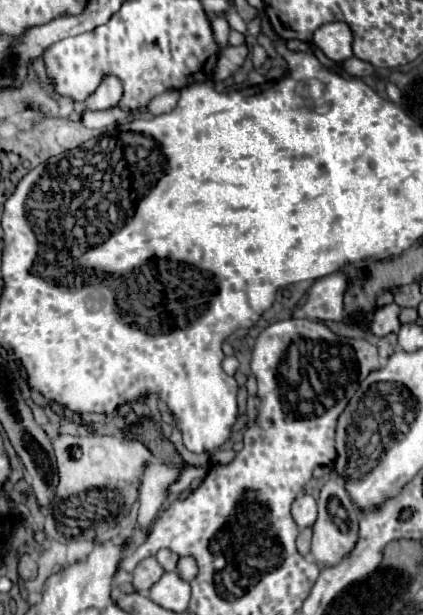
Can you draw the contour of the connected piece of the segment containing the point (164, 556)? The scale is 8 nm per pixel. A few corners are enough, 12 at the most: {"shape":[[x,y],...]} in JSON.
{"shape":[[159,550],[155,558],[167,572],[177,572],[179,556]]}

